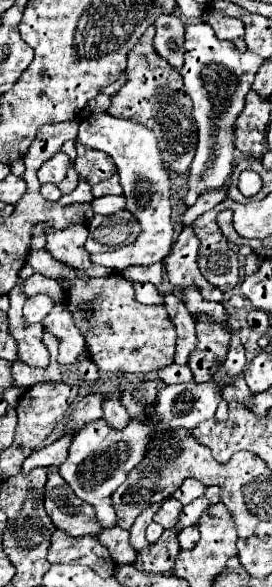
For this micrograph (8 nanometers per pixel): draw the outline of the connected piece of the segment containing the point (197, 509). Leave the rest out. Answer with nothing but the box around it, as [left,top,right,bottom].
[177,497,211,527]

